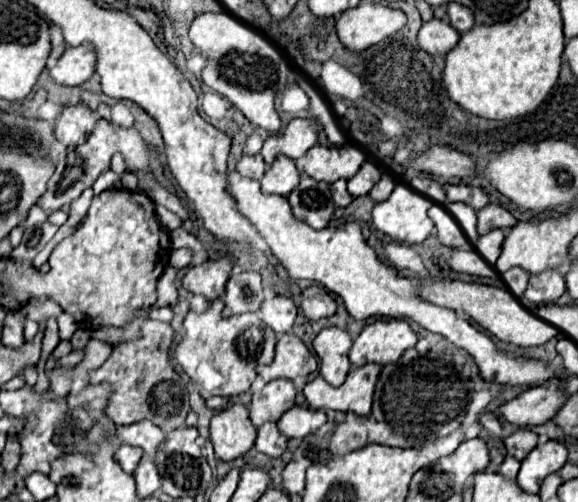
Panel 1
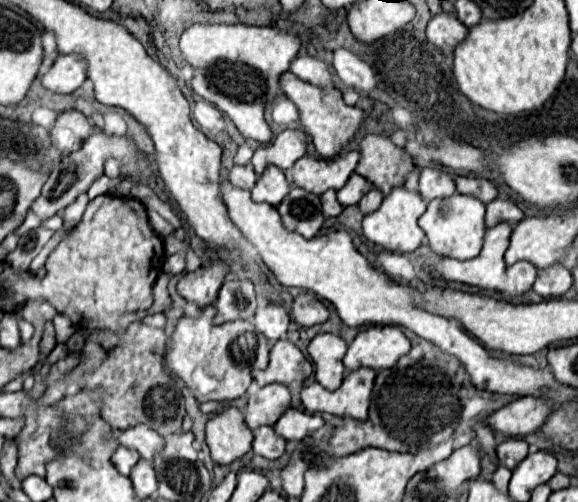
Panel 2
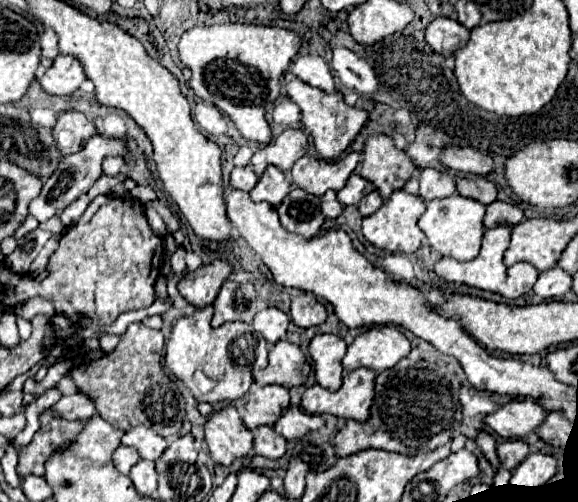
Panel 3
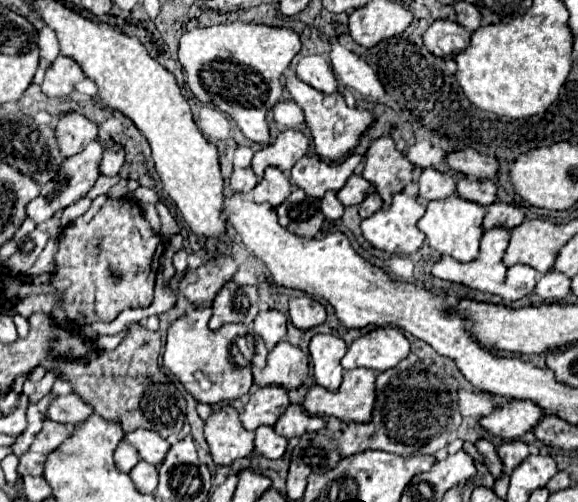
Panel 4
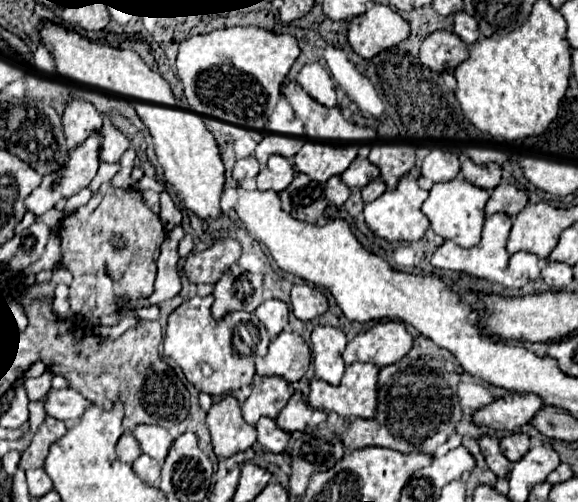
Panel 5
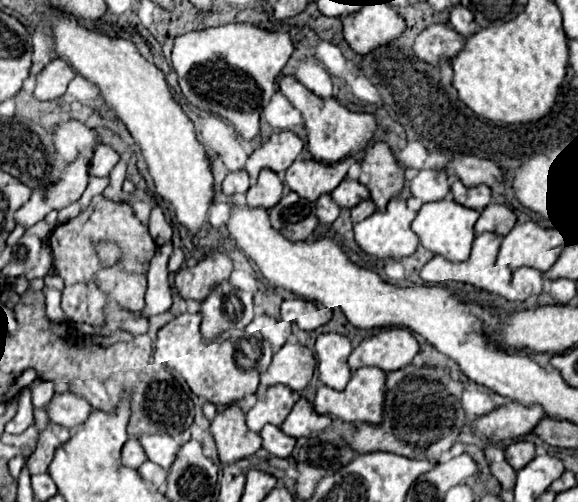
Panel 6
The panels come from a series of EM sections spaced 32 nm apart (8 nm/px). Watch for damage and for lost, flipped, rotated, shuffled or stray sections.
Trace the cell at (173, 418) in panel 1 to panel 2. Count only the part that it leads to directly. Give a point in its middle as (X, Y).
(134, 390)

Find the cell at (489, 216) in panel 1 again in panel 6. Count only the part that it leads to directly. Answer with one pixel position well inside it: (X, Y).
(496, 219)

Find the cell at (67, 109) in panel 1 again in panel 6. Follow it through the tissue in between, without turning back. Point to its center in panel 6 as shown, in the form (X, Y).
(74, 140)

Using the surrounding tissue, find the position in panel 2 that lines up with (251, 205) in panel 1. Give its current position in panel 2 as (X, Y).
(242, 214)

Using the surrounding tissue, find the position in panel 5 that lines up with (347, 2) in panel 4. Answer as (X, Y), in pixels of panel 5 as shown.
(346, 7)

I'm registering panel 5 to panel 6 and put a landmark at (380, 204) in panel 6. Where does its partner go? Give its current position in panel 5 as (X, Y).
(391, 184)

